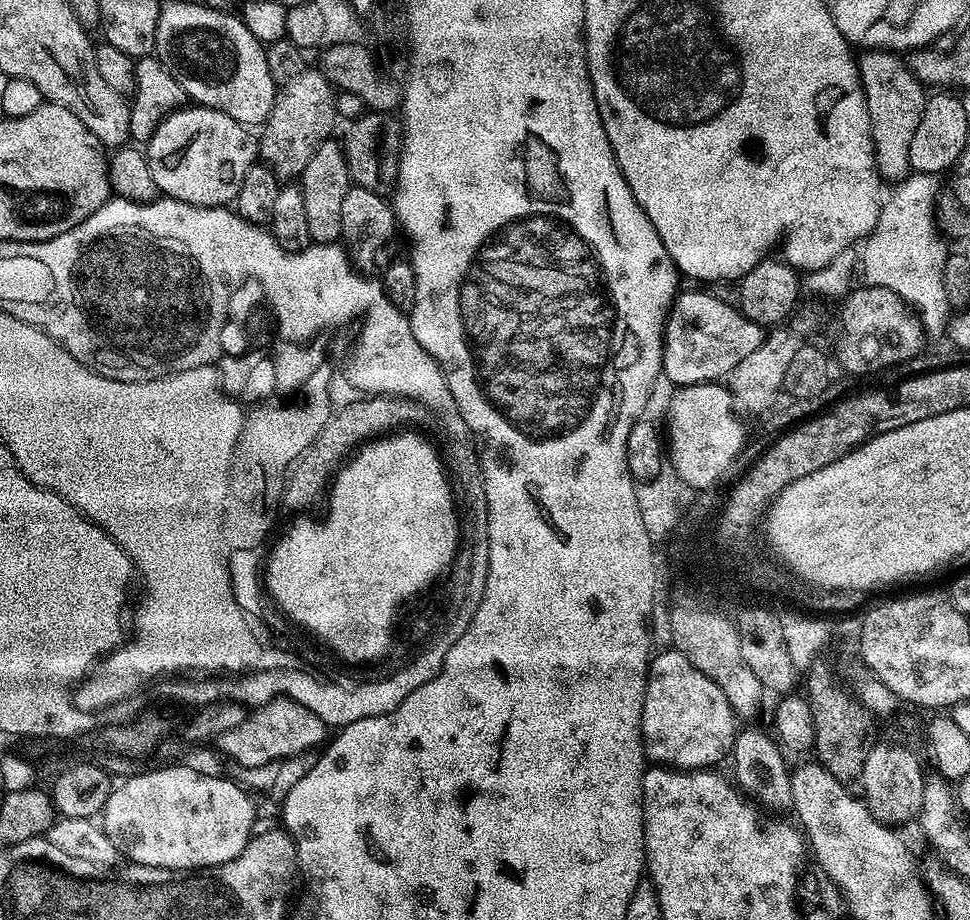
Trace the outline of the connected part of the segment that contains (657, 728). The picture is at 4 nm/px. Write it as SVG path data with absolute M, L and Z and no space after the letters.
M673 658L673 660L664 660L661 664L656 664L652 669L647 669L646 675L643 677L640 685L640 710L636 716L636 737L640 743L640 762L645 769L659 769L662 767L673 768L674 770L682 771L682 773L688 772L702 772L715 769L716 764L720 764L728 755L732 752L732 736L734 737L734 729L732 722L728 717L727 710L723 706L723 702L716 696L714 689L709 684L704 682L702 678L698 678L698 674L694 674L694 670L690 670L688 665L681 662L679 659Z

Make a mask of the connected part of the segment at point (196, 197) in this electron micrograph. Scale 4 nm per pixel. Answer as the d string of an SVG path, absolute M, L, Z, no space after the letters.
M211 114L185 115L165 125L163 130L147 145L146 167L152 173L154 182L164 191L165 197L196 206L203 210L235 209L238 194L246 178L254 172L254 153L252 136L241 125L223 120Z

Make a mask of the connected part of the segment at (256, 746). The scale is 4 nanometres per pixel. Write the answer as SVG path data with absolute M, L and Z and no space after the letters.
M276 696L258 708L249 709L247 715L242 718L238 726L234 727L234 730L228 730L221 737L208 740L202 748L212 756L221 752L225 761L259 765L269 758L280 758L311 745L317 739L321 728L322 725L314 713L302 706L300 702L287 696Z

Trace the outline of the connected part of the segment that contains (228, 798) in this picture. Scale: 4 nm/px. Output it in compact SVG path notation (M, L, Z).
M168 768L165 772L142 772L138 776L128 777L121 784L119 781L109 790L106 798L102 798L102 802L98 805L98 810L94 810L94 814L90 819L97 832L100 832L100 840L109 842L110 846L113 847L117 861L122 862L128 868L133 868L131 870L133 873L180 874L181 872L200 872L204 868L213 868L222 862L230 862L230 858L234 858L234 854L238 854L244 845L246 835L246 829L244 829L244 808L240 805L239 798L231 792L233 789L227 783L224 784L219 784L216 780L207 780L206 777L199 776L196 772L187 772L184 768Z

